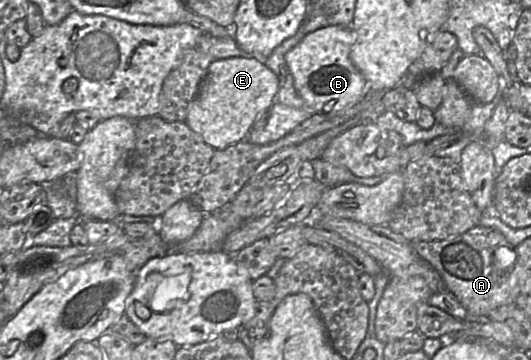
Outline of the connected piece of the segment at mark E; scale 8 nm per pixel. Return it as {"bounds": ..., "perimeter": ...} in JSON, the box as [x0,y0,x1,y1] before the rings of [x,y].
{"bounds":[186,55,277,150],"perimeter":[[[251,55],[219,59],[210,64],[188,108],[186,124],[215,150],[246,139],[261,113],[275,103],[277,75]]]}

